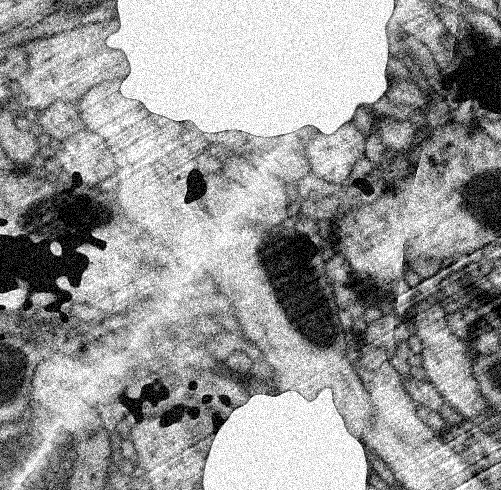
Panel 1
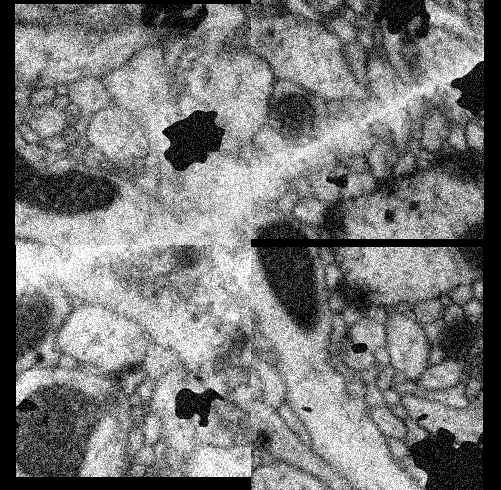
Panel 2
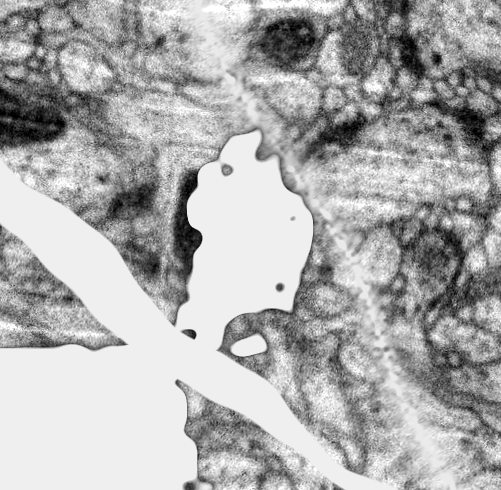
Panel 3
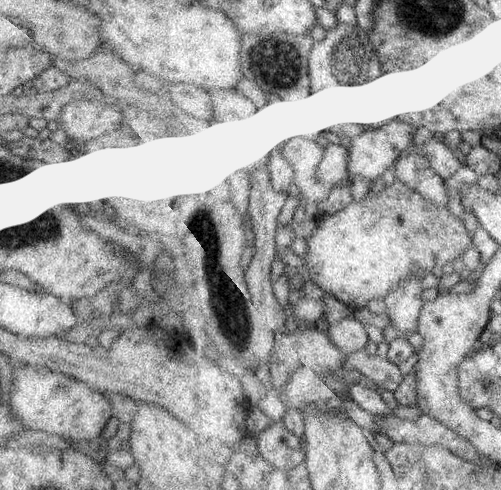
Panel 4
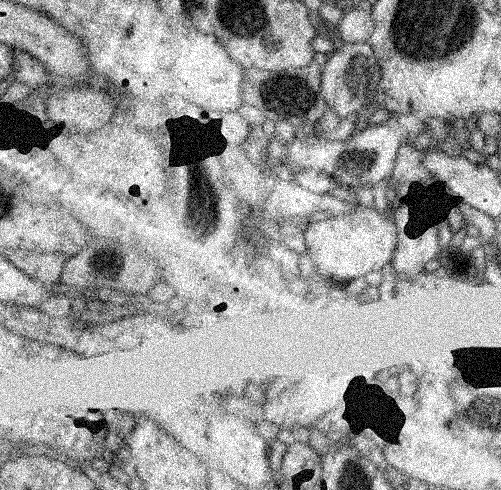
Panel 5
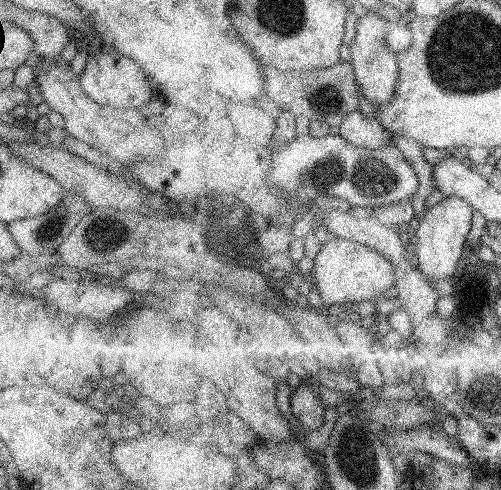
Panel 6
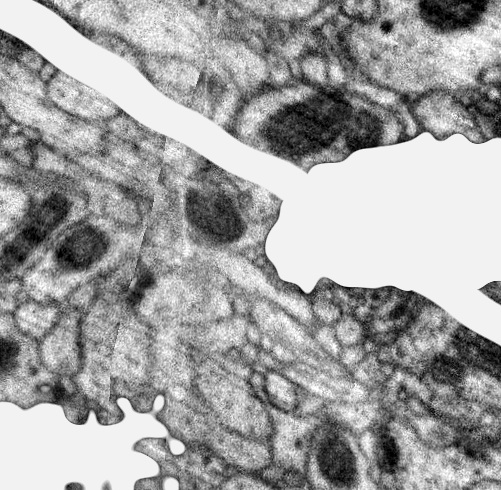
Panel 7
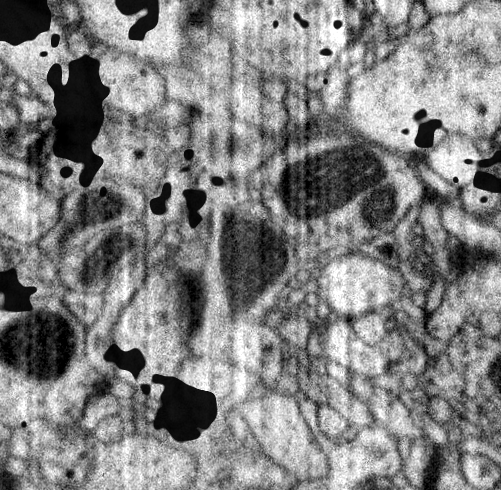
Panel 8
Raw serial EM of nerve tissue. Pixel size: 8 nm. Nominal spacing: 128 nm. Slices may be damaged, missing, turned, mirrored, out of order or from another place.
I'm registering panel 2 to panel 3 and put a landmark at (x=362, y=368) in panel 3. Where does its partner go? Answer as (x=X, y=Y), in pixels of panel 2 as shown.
(x=381, y=416)

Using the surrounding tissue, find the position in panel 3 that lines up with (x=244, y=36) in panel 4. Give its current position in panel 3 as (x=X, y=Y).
(x=248, y=14)

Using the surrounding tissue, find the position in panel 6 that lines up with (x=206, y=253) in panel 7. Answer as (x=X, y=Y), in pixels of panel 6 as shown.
(x=221, y=279)

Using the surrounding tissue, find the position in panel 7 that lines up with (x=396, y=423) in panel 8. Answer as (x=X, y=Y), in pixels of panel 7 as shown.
(x=358, y=394)

